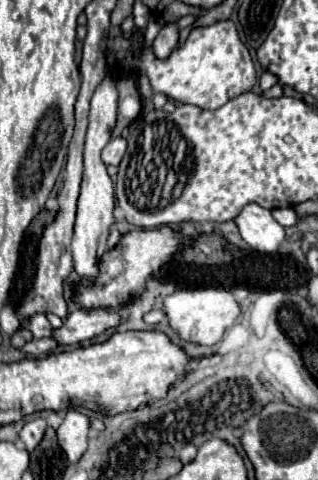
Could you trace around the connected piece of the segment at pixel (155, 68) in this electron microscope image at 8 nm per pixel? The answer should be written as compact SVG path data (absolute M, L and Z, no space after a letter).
M231 20L191 30L187 42L181 48L175 48L167 60L157 60L153 56L153 50L147 50L147 54L143 52L139 60L135 60L129 52L129 40L125 36L115 38L109 48L115 52L121 70L139 70L143 74L147 72L153 92L163 92L179 104L195 104L199 108L215 110L227 104L231 98L249 92L257 82L249 50L239 40L237 28Z

